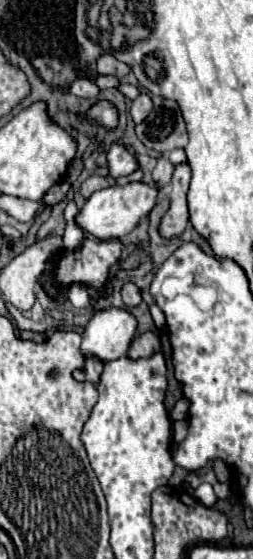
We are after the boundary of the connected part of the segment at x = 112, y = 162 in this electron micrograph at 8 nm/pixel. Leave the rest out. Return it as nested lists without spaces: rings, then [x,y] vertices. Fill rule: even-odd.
[[[111,145],[107,151],[107,161],[109,161],[111,177],[129,175],[131,171],[135,171],[139,167],[135,157],[123,145]]]

